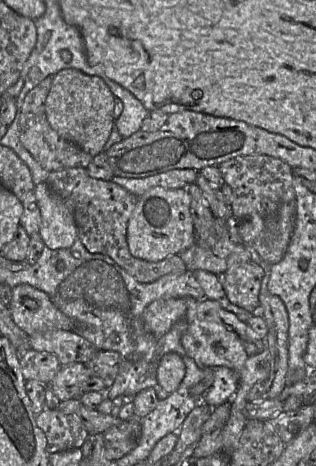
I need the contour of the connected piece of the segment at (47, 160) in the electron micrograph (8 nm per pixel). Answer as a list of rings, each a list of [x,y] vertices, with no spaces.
[[[49,76],[41,81],[36,87],[30,90],[23,101],[19,121],[19,138],[24,148],[32,157],[47,171],[74,167],[87,168],[93,156],[84,152],[72,142],[60,137],[50,126],[46,113],[45,101],[50,91],[53,77]]]

